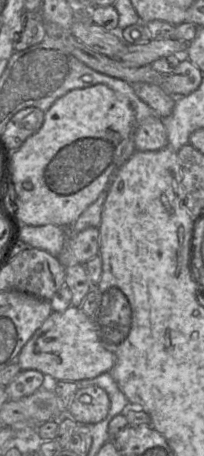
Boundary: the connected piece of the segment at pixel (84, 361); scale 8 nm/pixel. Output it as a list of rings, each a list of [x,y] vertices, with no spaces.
[[[70,306],[64,312],[53,311],[41,327],[20,351],[17,362],[21,370],[37,370],[42,372],[49,381],[77,382],[93,379],[103,373],[110,372],[115,364],[115,356],[100,342],[93,320],[80,307]]]

